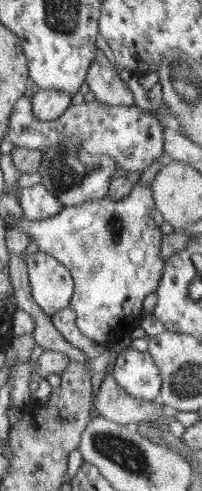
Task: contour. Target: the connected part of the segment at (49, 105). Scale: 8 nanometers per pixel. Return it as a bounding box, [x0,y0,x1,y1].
[31,90,77,122]

